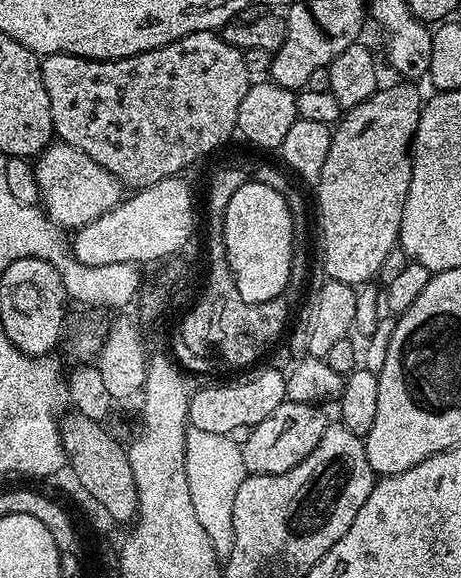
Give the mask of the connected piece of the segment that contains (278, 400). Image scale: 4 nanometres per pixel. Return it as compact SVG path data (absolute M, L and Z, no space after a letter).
M261 370L254 378L249 378L246 382L225 382L222 386L205 386L202 390L194 389L189 406L188 423L197 430L203 432L215 432L216 434L229 434L236 427L258 426L279 404L286 402L285 396L286 375L277 370Z

